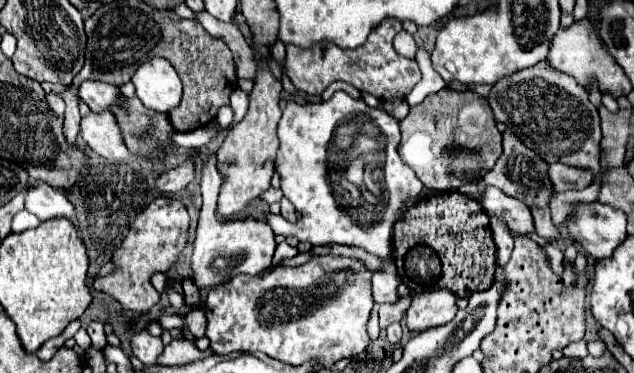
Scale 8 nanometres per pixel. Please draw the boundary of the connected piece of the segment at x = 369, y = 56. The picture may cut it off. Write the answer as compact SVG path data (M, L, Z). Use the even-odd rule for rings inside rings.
M384 20L370 36L368 40L354 50L342 50L338 46L330 46L326 42L314 46L312 50L302 50L298 46L286 46L286 58L284 58L284 72L290 78L290 82L296 86L296 90L316 96L322 94L332 82L342 80L352 86L356 86L360 92L368 92L376 96L378 100L404 100L406 94L420 82L420 70L414 60L408 60L392 48L392 38L402 30L402 24L398 20Z

